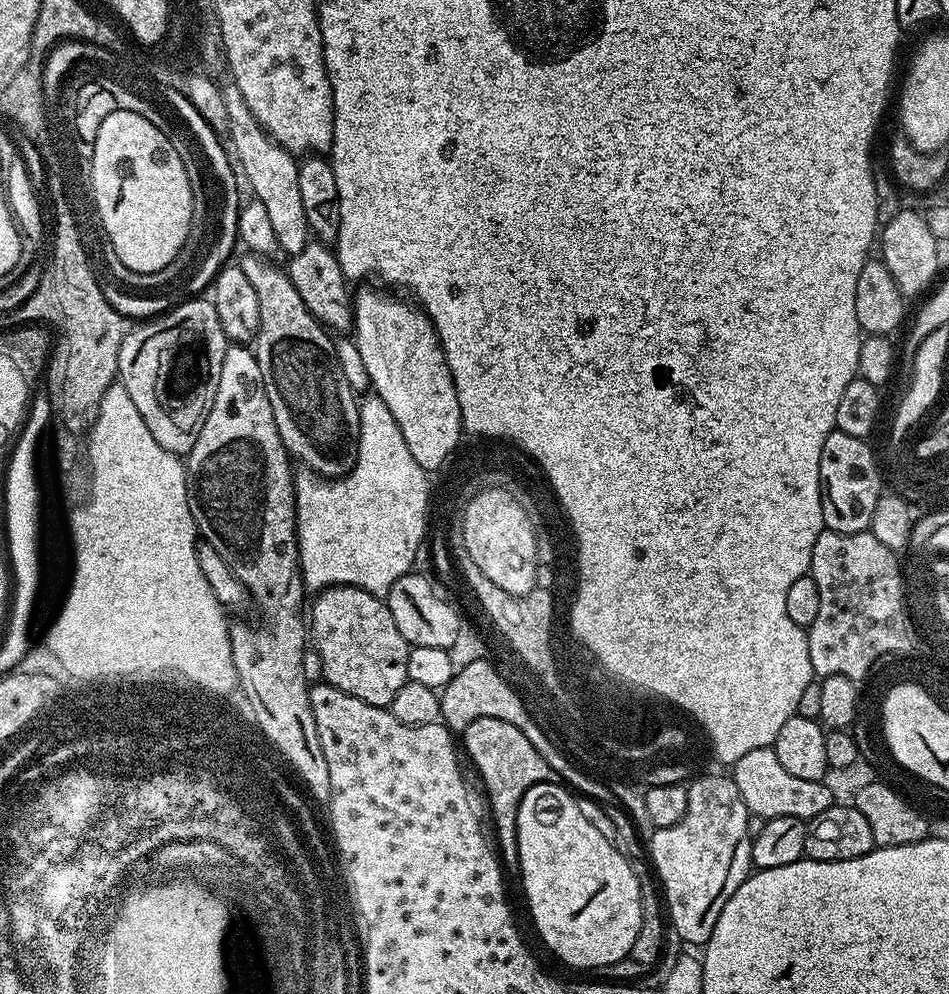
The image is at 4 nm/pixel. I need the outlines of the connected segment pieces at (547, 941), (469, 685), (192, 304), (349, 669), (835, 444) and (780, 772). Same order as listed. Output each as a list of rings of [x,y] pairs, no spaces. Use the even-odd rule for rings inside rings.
[[[560,782],[535,784],[526,790],[516,815],[516,845],[520,851],[518,871],[524,879],[528,912],[545,946],[572,968],[598,970],[629,959],[634,938],[638,938],[642,926],[642,880],[636,877],[636,868],[622,855],[619,847],[588,821],[587,814],[576,805],[575,799],[577,797]]]
[[[485,658],[478,662],[470,662],[470,666],[462,666],[456,669],[450,682],[439,693],[440,697],[440,720],[454,734],[462,734],[470,722],[478,718],[502,718],[502,722],[510,722],[530,738],[534,750],[546,758],[546,762],[558,773],[559,779],[569,789],[575,790],[581,797],[589,796],[592,800],[608,806],[613,803],[614,795],[609,785],[599,778],[593,778],[584,768],[574,766],[564,753],[556,745],[552,744],[550,738],[544,733],[535,718],[528,712],[528,704],[520,701],[520,696],[504,681],[504,676],[491,664],[491,659]]]
[[[204,299],[185,300],[147,322],[137,323],[126,334],[118,354],[119,383],[123,384],[126,394],[130,394],[134,406],[138,406],[138,414],[142,414],[142,422],[146,422],[146,430],[150,430],[158,446],[181,458],[187,457],[194,442],[198,442],[198,434],[202,434],[202,422],[206,422],[206,414],[210,414],[210,406],[214,406],[214,394],[218,394],[222,358],[226,358],[226,350],[230,346],[215,303]]]
[[[353,584],[325,588],[315,593],[313,600],[316,601],[310,604],[310,644],[316,647],[316,656],[324,671],[323,679],[362,702],[388,708],[394,694],[398,694],[408,681],[406,662],[410,645],[404,641],[402,634],[398,634],[398,625],[394,623],[394,614],[390,614],[387,603],[364,588],[355,588]]]
[[[839,430],[826,438],[820,459],[820,495],[824,501],[824,527],[829,532],[854,534],[872,527],[874,506],[882,494],[882,468],[867,439]]]
[[[772,746],[742,754],[742,758],[731,765],[730,775],[738,786],[738,794],[742,794],[742,802],[746,802],[749,813],[764,817],[767,821],[779,816],[789,816],[807,822],[834,803],[834,796],[824,780],[807,780],[789,774],[782,762],[778,762],[778,754]]]

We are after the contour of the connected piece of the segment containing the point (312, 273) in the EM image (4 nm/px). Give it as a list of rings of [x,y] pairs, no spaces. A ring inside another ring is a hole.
[[[312,238],[305,248],[298,250],[298,254],[291,256],[287,262],[290,282],[294,282],[294,290],[302,294],[302,302],[306,302],[306,310],[310,310],[314,319],[333,333],[351,333],[354,328],[354,296],[351,291],[348,293],[350,281],[342,274],[342,266],[338,266],[335,251],[321,240]]]

